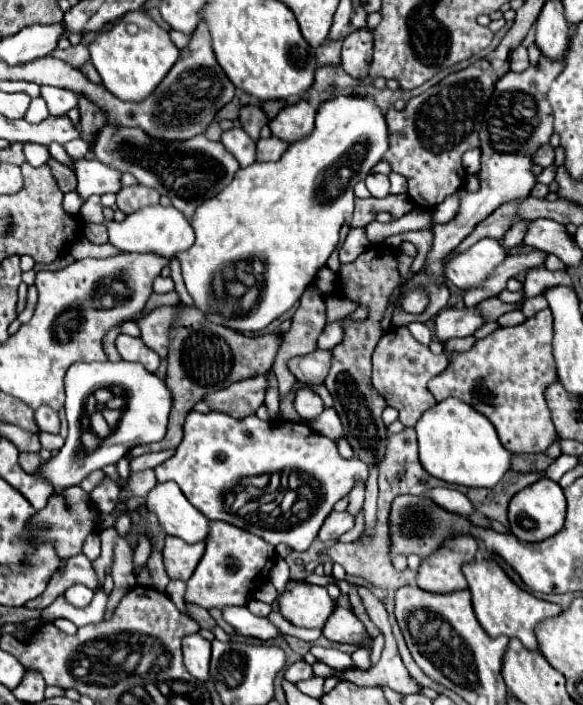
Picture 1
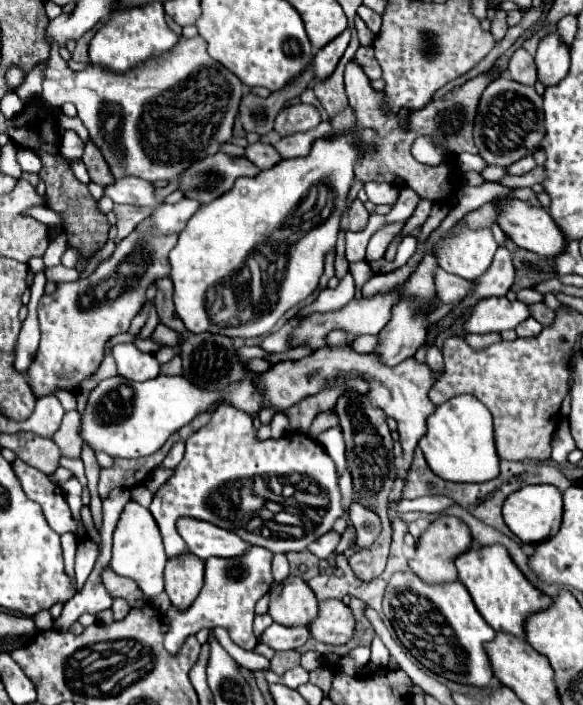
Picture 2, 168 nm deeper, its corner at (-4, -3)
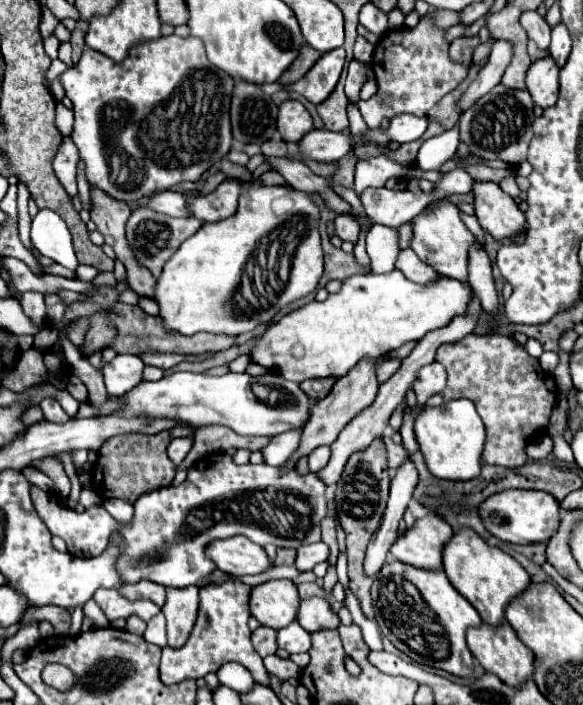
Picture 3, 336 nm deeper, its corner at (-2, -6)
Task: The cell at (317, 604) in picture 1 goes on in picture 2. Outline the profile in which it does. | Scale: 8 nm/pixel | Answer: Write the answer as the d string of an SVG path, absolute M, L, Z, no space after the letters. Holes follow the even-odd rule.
M289 576L281 584L273 584L269 592L267 614L277 624L307 626L317 616L317 608L319 602L303 578Z

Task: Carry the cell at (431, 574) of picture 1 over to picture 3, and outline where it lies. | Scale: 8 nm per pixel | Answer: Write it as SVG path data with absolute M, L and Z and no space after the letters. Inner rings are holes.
M435 513L417 519L405 535L401 535L391 547L391 555L407 565L441 571L443 569L443 547L453 537L453 527Z

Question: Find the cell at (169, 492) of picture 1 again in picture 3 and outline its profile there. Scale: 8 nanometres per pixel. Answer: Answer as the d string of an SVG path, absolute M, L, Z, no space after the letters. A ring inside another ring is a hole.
M227 537L213 541L205 547L205 555L215 561L217 569L243 577L243 575L257 575L271 567L265 551L261 545L247 541L247 537Z

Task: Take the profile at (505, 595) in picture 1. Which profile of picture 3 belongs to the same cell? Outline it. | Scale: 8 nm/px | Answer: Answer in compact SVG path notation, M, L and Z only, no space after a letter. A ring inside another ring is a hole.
M457 529L453 539L445 545L443 557L445 573L451 585L479 611L483 623L499 627L505 621L507 605L531 587L531 577L523 565L501 551L499 547L487 545L473 529Z

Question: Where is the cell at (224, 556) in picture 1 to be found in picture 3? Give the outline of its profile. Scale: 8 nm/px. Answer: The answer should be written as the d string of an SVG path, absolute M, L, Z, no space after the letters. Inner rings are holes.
M235 579L207 583L199 589L199 613L189 639L185 641L183 647L177 647L177 649L163 647L163 657L161 657L163 681L179 683L187 677L199 679L199 677L205 677L209 671L217 671L221 663L237 661L251 671L255 683L269 685L269 675L263 669L259 653L251 645L251 629L247 625L251 617L251 611L249 611L251 589L253 589L251 585L235 581Z

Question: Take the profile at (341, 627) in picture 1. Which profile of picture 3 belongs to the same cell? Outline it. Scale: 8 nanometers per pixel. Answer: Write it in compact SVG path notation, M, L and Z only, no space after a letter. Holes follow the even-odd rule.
M321 597L303 599L297 613L297 621L309 633L315 633L321 629L337 629L341 625L339 615L333 611L331 603Z

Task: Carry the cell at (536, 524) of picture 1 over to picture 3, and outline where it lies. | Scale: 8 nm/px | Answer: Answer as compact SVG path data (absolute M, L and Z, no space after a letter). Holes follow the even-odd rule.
M509 489L489 497L481 505L481 519L489 533L493 533L501 541L517 543L517 545L531 545L531 543L547 543L559 527L559 503L555 497L543 491L527 491L527 489Z

